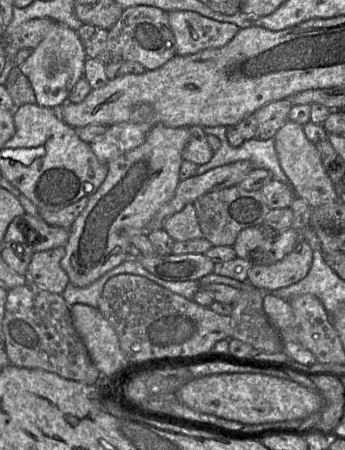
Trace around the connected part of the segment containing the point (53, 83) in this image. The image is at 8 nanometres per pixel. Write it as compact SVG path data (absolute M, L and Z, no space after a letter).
M55 22L46 37L33 49L32 54L19 68L32 84L36 104L54 108L68 102L72 89L84 75L84 64L87 58L77 31Z

